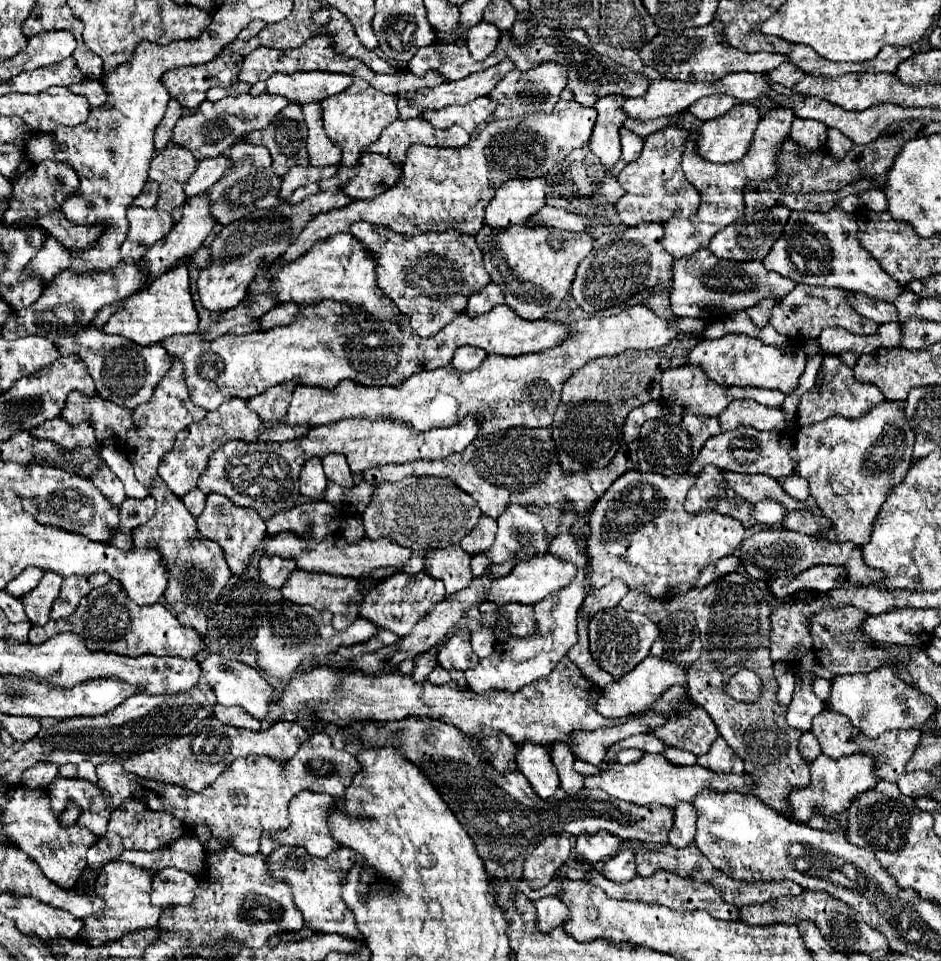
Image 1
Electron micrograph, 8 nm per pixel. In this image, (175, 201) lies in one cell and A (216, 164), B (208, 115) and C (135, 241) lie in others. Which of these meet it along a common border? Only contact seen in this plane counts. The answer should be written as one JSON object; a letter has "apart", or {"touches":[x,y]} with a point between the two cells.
{"A":{"touches":[189,179]},"B":{"touches":[185,148]},"C":{"touches":[163,209]}}

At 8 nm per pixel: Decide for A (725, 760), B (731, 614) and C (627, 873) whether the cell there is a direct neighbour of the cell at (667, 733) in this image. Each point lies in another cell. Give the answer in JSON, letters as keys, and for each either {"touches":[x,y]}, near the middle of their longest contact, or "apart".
{"A":{"touches":[710,747]},"B":{"touches":[708,715]},"C":"apart"}

